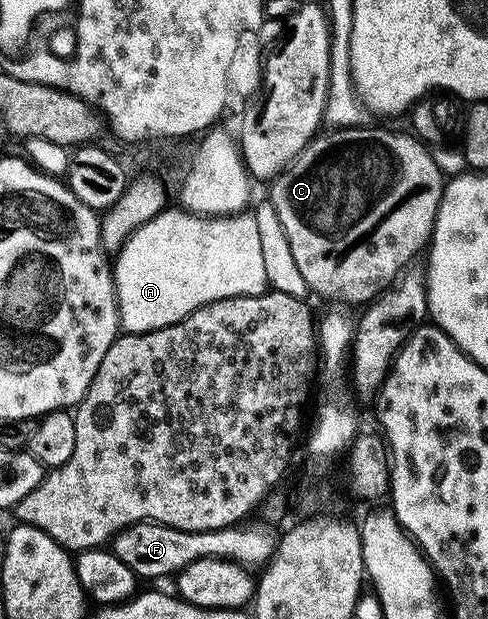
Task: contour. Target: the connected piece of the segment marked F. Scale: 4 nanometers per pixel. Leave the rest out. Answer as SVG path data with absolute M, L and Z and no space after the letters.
M141 521L121 529L112 538L112 552L118 556L134 573L135 577L170 577L173 578L188 563L196 563L196 559L218 557L222 561L235 561L247 567L265 566L275 552L276 533L266 525L250 525L239 523L227 529L216 531L180 531L176 527L161 525L155 521Z

